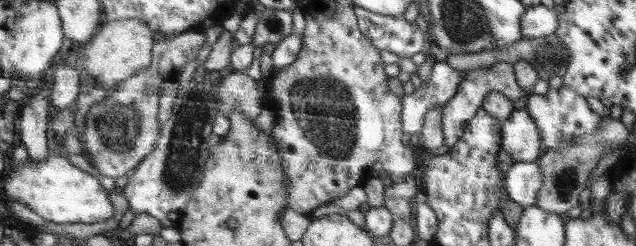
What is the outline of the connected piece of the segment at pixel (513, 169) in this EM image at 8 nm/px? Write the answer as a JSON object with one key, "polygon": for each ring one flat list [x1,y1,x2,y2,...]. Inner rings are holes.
{"polygon":[[518,162,508,166,506,193,508,198,523,207,531,207,542,186,542,172,538,162]]}

